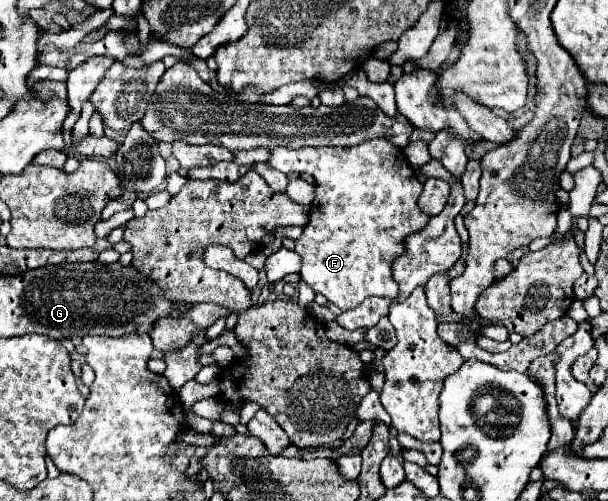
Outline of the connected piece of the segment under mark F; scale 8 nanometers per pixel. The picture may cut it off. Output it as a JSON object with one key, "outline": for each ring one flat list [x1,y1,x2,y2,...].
{"outline":[[385,140,361,142,361,144,351,146,351,148,333,148,333,146,329,146,329,148,299,148,299,150,283,148,283,150,287,150,287,152,283,154,283,156,285,156,285,158,283,158,283,166,279,166,279,162,273,164,273,160,271,160,271,166,277,168,277,170,281,170,281,172,293,170,293,172,311,174,311,176,315,178,315,188,317,188,315,200,313,200,311,212,309,212,309,224,303,228,303,236,301,236,299,240,295,240,295,252,301,256,301,262,303,262,303,264,301,264,301,278,309,284,309,288,313,288,313,292,323,294,325,298,329,298,331,302,335,302,341,310,355,308,355,306,359,306,359,304,361,304,365,298,369,298,369,296,387,296,387,298,393,298,393,300,395,300,397,294,399,294,399,290,397,290,397,284,395,284,393,278,391,278,391,270,389,270,391,260,393,260,397,254,401,254,401,242,403,242,403,238,405,238,407,234,413,234,413,232,421,230,421,228,429,222,429,218,431,218,429,214,425,214,423,210,419,210,417,198,419,198,423,186,421,186,421,182,415,178,415,172,411,172,411,166,409,166,407,158,403,156,403,150,397,148,397,146,393,146,391,142,385,142]]}

